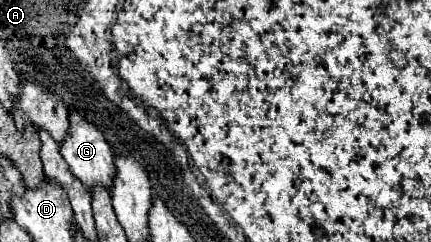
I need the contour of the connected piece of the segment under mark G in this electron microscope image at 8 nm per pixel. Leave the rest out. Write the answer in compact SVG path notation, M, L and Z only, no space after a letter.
M70 109L70 127L68 127L68 135L66 141L62 143L62 157L66 159L66 163L70 165L72 173L88 187L92 189L94 185L102 185L102 187L110 187L112 185L112 175L114 175L114 153L108 145L108 141L104 139L104 133L90 123L78 109Z

